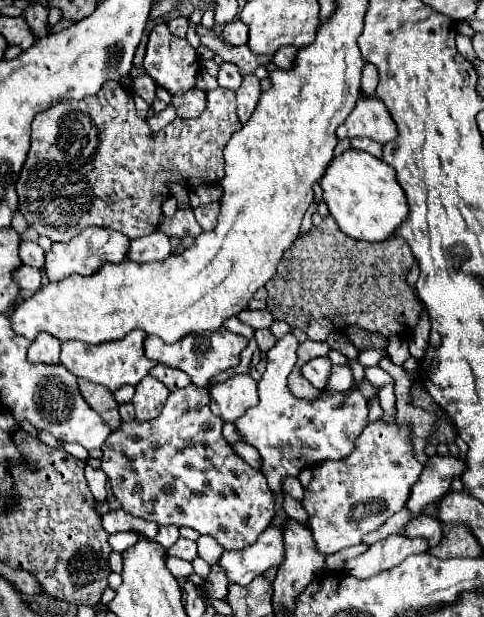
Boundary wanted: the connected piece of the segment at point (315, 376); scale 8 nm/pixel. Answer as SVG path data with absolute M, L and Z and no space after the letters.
M327 356L325 358L313 358L301 368L303 378L307 378L315 388L325 388L329 372L331 372L331 360Z

